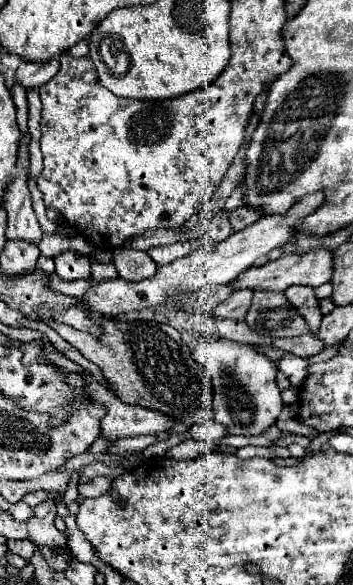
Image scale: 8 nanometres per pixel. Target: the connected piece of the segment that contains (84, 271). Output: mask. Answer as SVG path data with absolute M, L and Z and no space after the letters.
M60 253L54 257L56 263L56 275L64 281L76 281L90 277L90 261L86 255L80 253Z

